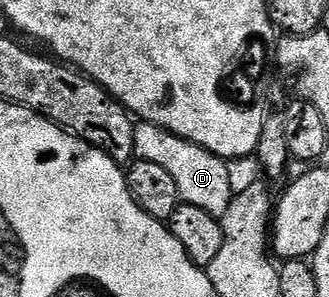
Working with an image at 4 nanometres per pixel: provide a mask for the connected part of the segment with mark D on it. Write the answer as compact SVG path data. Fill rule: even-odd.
M139 121L133 130L133 150L139 162L159 164L167 169L180 192L181 202L202 208L209 215L221 218L226 214L234 196L228 177L227 161L199 145L192 144L174 133L168 133L151 122Z

